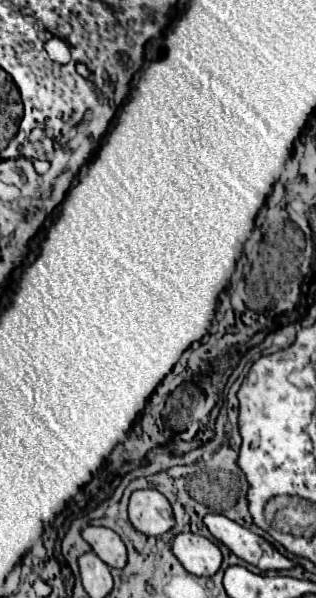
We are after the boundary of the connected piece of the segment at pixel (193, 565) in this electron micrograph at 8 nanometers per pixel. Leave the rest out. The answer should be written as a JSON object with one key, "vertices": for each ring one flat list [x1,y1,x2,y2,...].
{"vertices":[[180,532,172,540,172,554,194,576,212,576,222,564,222,552,208,538]]}

